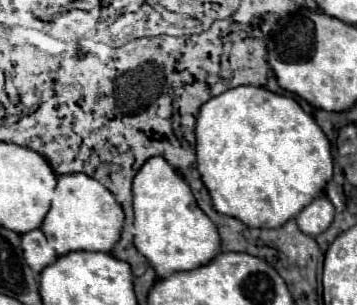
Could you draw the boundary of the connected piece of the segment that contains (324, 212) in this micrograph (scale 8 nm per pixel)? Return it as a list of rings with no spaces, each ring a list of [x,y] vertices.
[[[321,195],[321,197],[313,199],[313,203],[309,203],[295,217],[295,221],[297,221],[297,225],[299,225],[299,229],[303,233],[307,233],[307,235],[319,235],[319,233],[323,233],[331,225],[333,213],[335,213],[333,205],[329,203],[329,199],[325,195]]]

